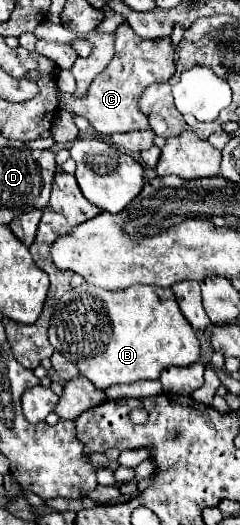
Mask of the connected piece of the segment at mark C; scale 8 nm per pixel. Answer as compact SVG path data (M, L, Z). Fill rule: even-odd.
M121 23L115 31L115 55L105 67L105 71L101 71L93 79L87 97L73 105L73 97L69 93L59 93L61 109L71 111L75 115L83 115L103 135L149 129L145 115L141 115L141 109L137 107L137 99L141 97L141 91L145 91L145 87L173 77L175 73L173 55L175 51L171 47L171 37L141 39L139 35L133 33L129 23Z

